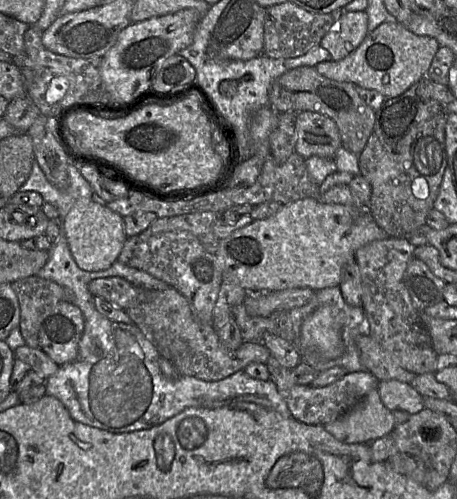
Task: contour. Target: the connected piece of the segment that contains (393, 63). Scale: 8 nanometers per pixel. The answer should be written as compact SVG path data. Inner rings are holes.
M392 17L368 33L359 46L345 58L339 61L320 62L315 68L319 74L329 79L351 82L356 86L375 90L385 98L393 98L426 77L439 47L436 39L416 35Z

